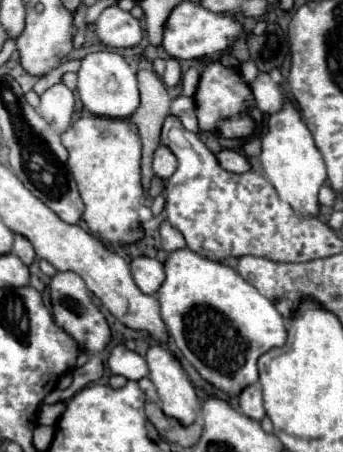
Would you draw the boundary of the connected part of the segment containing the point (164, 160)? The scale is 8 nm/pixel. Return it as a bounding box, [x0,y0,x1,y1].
[153,146,177,180]

